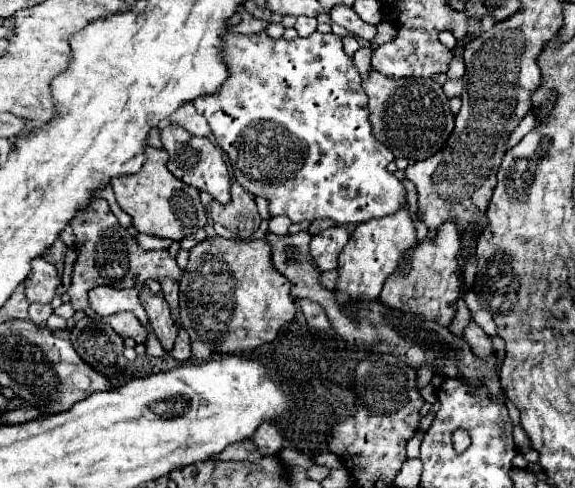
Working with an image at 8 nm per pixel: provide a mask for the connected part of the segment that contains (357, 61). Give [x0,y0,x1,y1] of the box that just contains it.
[352,42,374,78]

